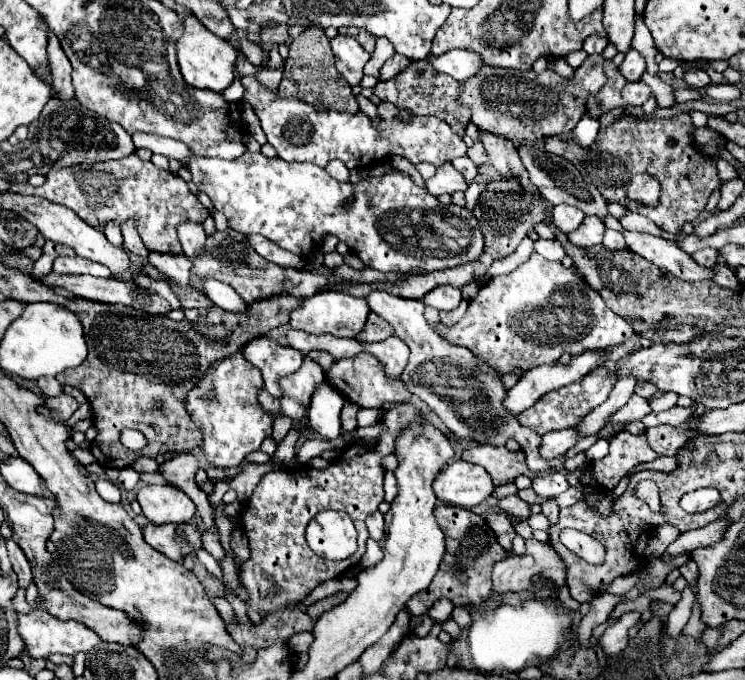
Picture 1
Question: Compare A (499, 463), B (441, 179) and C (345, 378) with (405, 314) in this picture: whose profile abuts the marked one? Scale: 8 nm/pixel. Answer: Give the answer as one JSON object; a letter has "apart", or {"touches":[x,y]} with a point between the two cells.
{"A":{"touches":[526,463]},"B":"apart","C":{"touches":[407,385]}}

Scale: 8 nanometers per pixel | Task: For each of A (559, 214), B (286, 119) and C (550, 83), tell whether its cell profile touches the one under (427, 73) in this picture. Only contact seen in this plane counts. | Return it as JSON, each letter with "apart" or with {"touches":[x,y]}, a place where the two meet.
{"A":"apart","B":{"touches":[444,121]},"C":{"touches":[461,103]}}

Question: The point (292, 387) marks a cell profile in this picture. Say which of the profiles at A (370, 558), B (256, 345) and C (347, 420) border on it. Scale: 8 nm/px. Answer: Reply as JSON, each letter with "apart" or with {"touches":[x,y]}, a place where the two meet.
{"A":"apart","B":{"touches":[287,375]},"C":"apart"}

